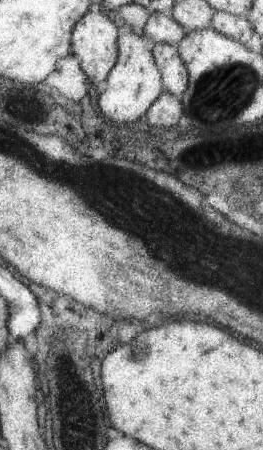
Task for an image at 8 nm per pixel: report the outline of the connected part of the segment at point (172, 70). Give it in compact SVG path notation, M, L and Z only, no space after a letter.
M155 43L151 50L154 63L160 71L163 89L172 95L179 96L186 89L188 71L178 55L177 46Z

